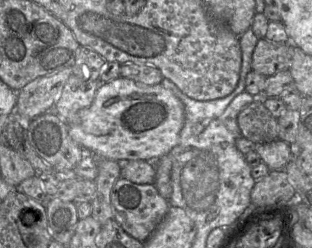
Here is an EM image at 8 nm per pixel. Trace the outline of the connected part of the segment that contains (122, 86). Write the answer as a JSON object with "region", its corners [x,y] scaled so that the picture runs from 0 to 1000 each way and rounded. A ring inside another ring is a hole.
{"region":[[[381,310],[321,335],[295,419],[256,452],[256,496],[221,504],[218,536],[279,617],[401,653],[503,653],[571,585],[590,508],[583,411],[522,343],[458,343]]]}

